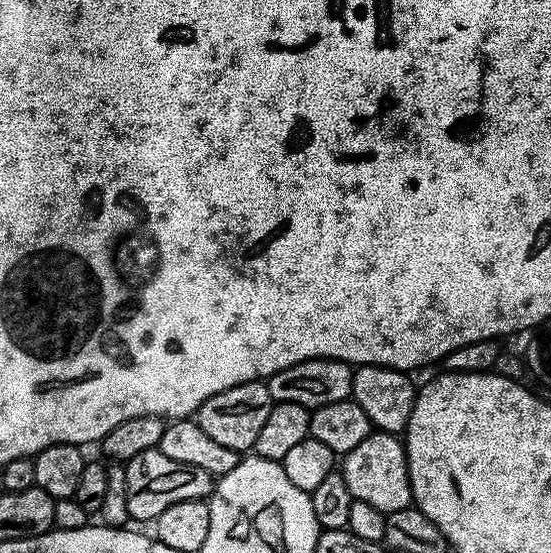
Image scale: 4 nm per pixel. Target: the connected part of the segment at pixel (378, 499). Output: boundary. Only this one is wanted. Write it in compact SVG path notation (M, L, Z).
M384 432L369 434L363 444L351 448L351 452L340 459L339 473L343 480L347 480L347 488L353 499L364 500L374 508L379 508L379 512L386 516L413 506L405 443L398 435Z

